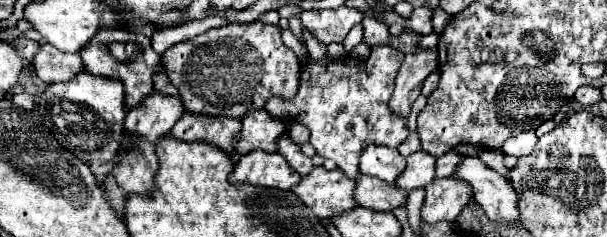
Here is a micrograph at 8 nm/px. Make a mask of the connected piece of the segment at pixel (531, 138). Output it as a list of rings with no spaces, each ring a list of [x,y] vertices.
[[[529,128],[529,130],[523,130],[517,136],[511,136],[509,140],[505,140],[505,144],[501,146],[501,152],[509,154],[509,156],[525,156],[525,154],[533,152],[535,144],[537,144],[537,134],[533,128]]]

